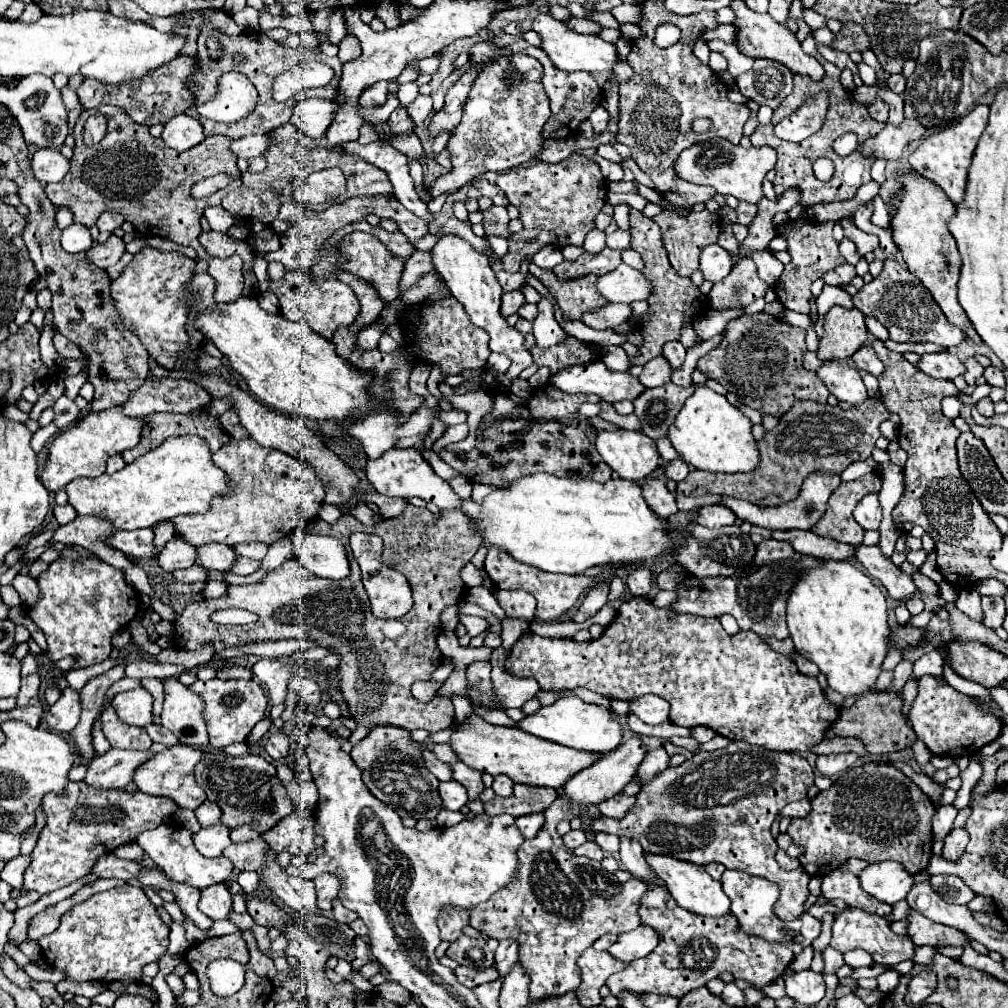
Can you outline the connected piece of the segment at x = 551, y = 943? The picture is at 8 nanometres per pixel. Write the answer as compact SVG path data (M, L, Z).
M565 787L557 789L557 801L545 809L545 825L541 827L541 833L533 839L525 839L521 843L521 849L517 849L517 877L505 889L499 889L489 897L489 901L477 905L477 909L471 909L469 913L469 925L479 927L487 937L493 939L517 939L519 941L519 961L525 967L525 971L531 975L531 985L529 985L529 999L539 1001L551 995L563 995L569 991L575 991L577 985L581 983L581 969L575 965L579 955L591 947L601 935L613 933L621 935L625 931L637 929L639 927L639 899L643 897L645 883L631 879L627 883L617 881L613 873L603 869L599 861L587 859L587 857L575 857L573 851L565 849L563 839L555 831L557 823L561 821L571 821L579 817L577 807L565 797Z

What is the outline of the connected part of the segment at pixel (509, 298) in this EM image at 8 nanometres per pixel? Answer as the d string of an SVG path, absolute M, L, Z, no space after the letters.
M513 291L513 293L503 293L501 299L501 315L509 317L513 313L517 313L517 309L525 303L525 297L521 291Z

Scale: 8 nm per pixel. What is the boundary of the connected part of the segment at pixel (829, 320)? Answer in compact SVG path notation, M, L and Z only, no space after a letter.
M831 307L825 315L823 337L819 339L817 357L821 361L847 359L867 339L865 315L859 309Z

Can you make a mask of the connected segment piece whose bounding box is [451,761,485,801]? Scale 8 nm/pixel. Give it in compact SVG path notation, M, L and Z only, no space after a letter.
M457 761L457 763L451 763L451 769L453 769L453 779L459 781L467 791L469 791L469 799L477 799L479 793L483 791L483 781L481 781L481 773L467 767L465 763Z

